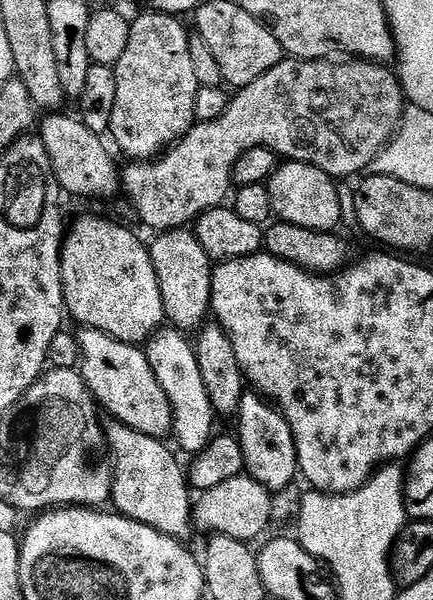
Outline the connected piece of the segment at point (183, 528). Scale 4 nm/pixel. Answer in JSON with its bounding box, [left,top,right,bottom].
[104,419,191,538]

